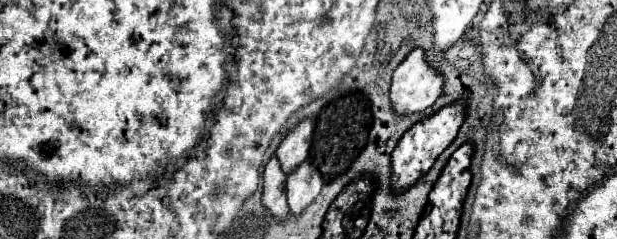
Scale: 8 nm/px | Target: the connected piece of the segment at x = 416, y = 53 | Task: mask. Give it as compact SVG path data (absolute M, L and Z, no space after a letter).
M413 50L393 72L389 98L397 116L427 110L443 88L443 76L429 68L423 50Z

